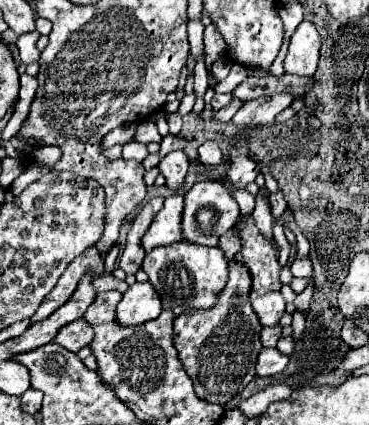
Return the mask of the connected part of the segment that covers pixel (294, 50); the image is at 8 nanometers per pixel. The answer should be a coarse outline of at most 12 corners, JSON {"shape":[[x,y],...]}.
{"shape":[[303,21],[291,35],[285,73],[313,75],[319,31]]}

